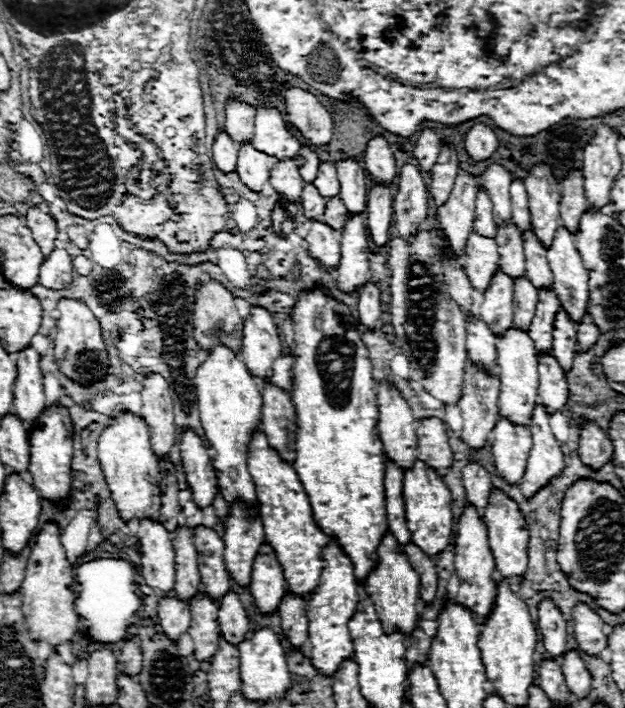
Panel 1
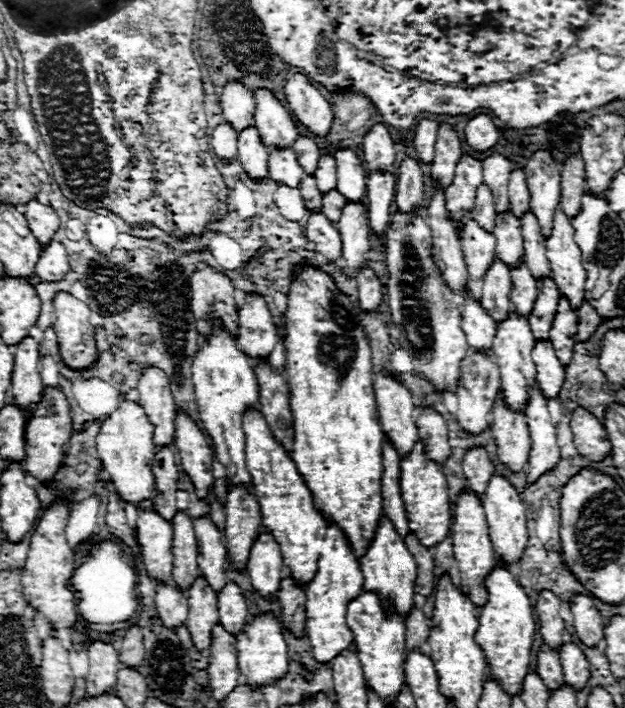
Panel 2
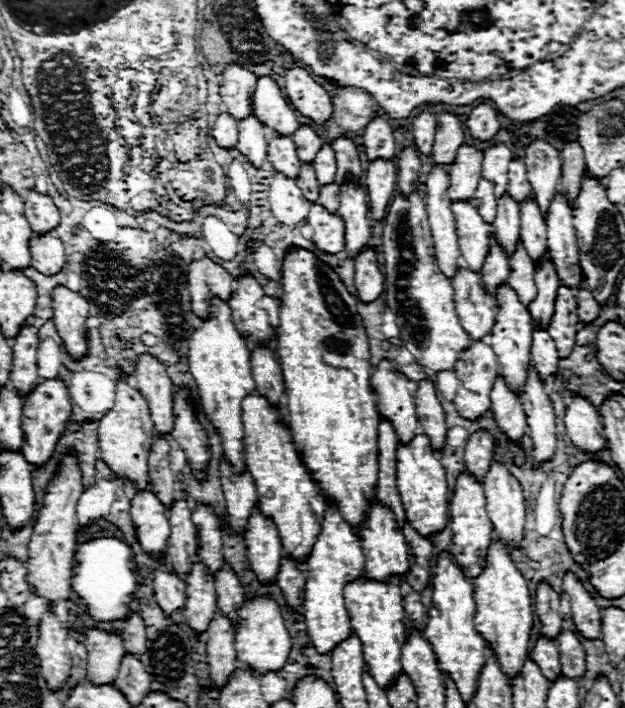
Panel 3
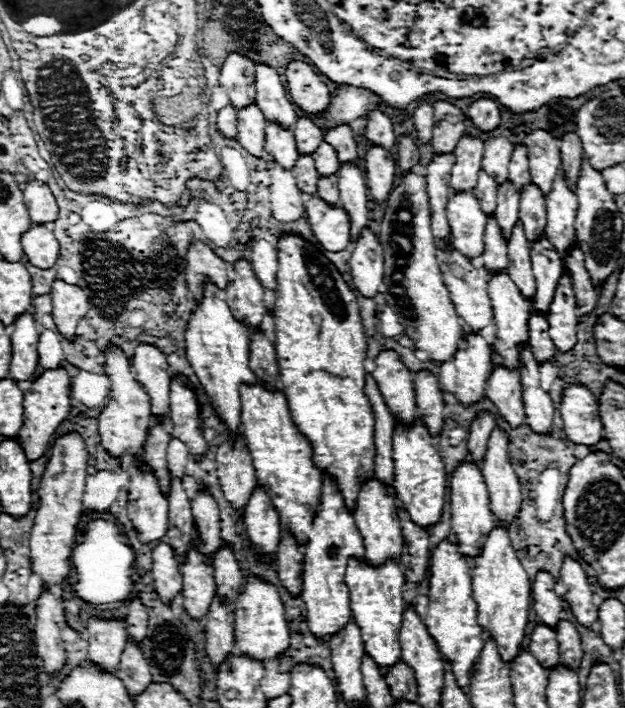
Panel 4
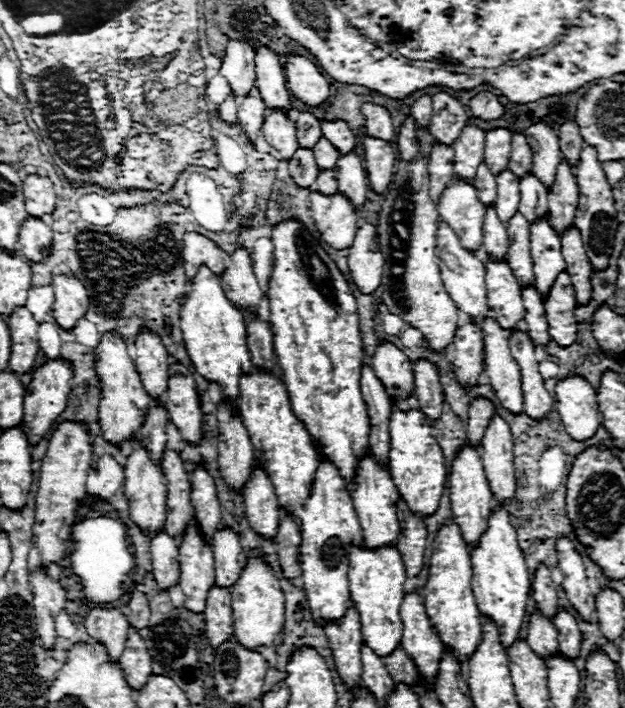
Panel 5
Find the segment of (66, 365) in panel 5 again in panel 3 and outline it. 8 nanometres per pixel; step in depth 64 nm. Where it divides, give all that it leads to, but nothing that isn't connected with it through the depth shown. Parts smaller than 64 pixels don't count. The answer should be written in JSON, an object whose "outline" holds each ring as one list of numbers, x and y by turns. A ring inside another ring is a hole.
{"outline":[[42,380,38,388,30,396,26,396,24,420,22,420,22,430,24,430,22,454,28,464,32,464,34,468,42,468,52,460,56,444,62,432,66,430,66,424,70,422,70,412,72,412,72,400,62,380]]}

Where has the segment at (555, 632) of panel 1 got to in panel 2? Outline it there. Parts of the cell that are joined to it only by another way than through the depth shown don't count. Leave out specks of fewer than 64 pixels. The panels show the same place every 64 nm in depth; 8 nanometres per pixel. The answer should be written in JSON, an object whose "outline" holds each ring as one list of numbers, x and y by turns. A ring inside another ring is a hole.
{"outline":[[544,590,544,594,540,594,538,602,536,602,536,616,538,616,538,624,540,624,540,634,544,638,544,644,552,650,558,650,564,642,562,636,566,634,566,624,558,614,560,608,560,600]]}

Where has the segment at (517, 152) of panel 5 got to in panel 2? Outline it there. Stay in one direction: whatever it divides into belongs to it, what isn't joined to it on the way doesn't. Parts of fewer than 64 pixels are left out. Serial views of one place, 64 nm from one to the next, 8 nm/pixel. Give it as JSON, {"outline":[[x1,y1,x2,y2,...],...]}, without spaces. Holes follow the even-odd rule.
{"outline":[[512,170,510,174,510,208,512,212,518,214,518,218,522,218,522,214,526,214,530,208,530,192,526,186,526,176,522,170]]}

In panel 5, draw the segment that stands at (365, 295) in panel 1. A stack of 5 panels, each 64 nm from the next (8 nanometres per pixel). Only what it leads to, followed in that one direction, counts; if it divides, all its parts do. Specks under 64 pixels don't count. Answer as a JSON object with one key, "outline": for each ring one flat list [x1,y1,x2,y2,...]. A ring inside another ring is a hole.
{"outline":[[362,224,356,232,354,244,350,246,348,268,352,282,358,286,362,294,372,294,380,286,384,256,378,248,376,226]]}

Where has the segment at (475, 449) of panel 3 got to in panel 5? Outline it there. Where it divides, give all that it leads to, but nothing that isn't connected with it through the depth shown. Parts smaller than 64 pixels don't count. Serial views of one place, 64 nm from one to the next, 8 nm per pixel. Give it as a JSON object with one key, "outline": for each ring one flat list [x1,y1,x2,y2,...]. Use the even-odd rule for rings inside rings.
{"outline":[[472,400,470,412,468,412,468,440,472,446,480,448,484,432,490,424,490,418,494,416,494,406,488,400]]}

